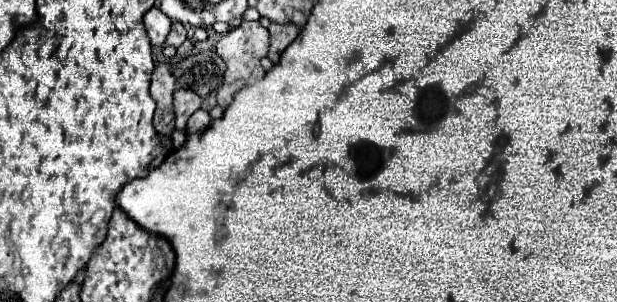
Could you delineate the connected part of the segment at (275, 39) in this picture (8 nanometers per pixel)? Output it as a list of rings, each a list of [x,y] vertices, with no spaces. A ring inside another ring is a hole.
[[[270,23],[270,49],[268,49],[268,59],[272,63],[276,63],[282,55],[282,51],[288,47],[288,43],[292,43],[296,39],[296,35],[300,33],[298,27],[294,27],[294,23],[286,23],[286,25],[276,25]]]

